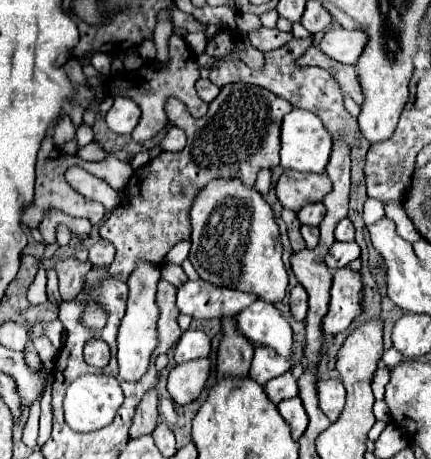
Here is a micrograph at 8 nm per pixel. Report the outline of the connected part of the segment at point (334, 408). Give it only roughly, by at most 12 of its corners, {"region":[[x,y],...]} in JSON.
{"region":[[339,379],[319,381],[319,407],[335,423],[345,405]]}

